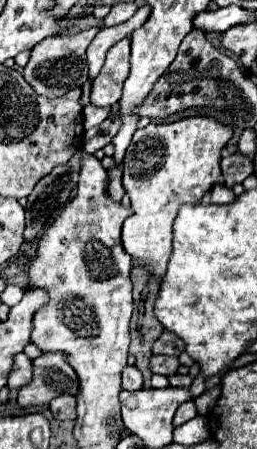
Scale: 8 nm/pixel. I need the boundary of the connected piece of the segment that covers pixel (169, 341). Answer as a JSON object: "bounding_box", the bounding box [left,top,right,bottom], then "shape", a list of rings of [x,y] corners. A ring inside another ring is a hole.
{"bounding_box":[153,331,185,355],"shape":[[[165,331],[155,343],[153,343],[153,353],[163,353],[163,355],[179,355],[185,349],[185,341],[177,337],[173,331]]]}

